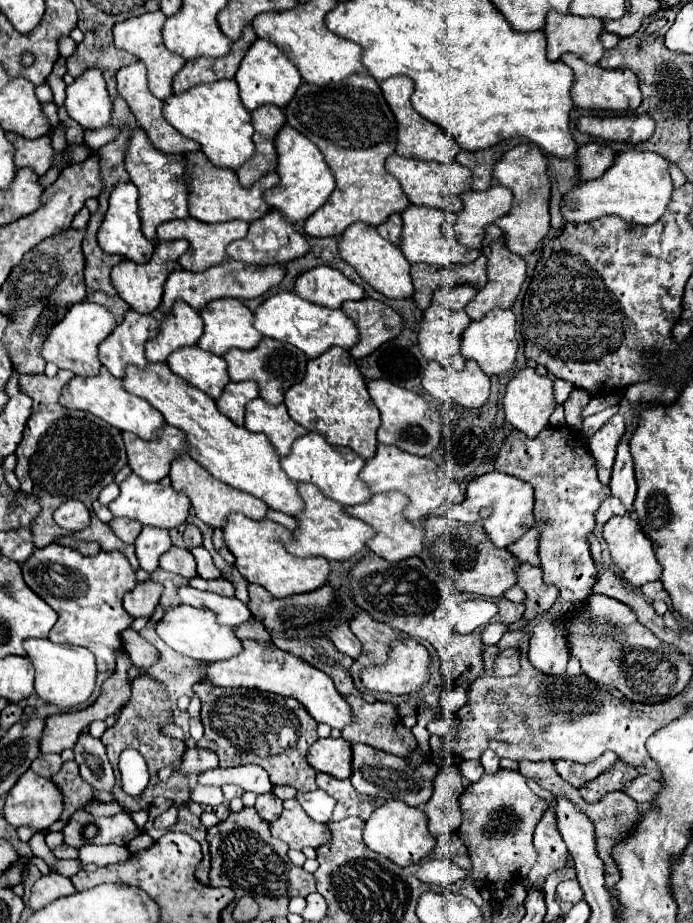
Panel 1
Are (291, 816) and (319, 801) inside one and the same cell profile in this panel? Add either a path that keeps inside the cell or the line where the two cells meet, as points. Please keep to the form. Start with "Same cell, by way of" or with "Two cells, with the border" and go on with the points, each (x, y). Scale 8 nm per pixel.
Two cells, with the border (296, 798), (303, 807), (303, 810), (310, 816), (310, 819), (318, 823), (328, 823)

